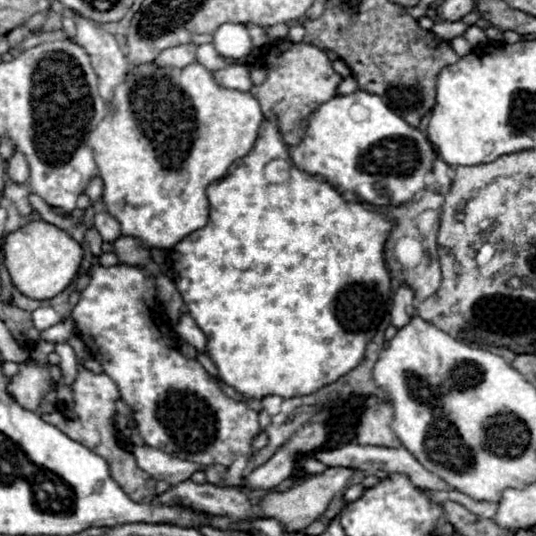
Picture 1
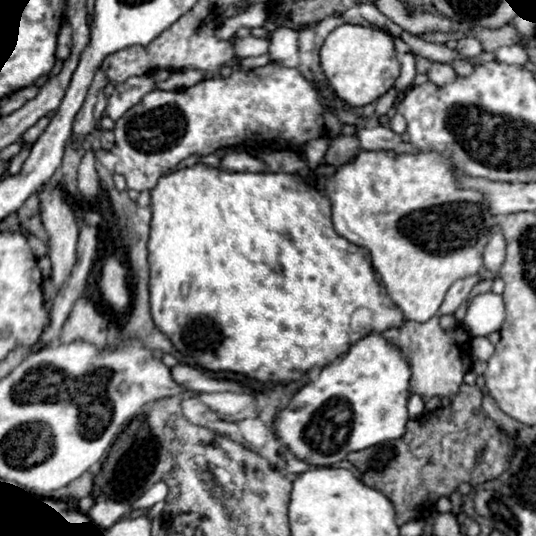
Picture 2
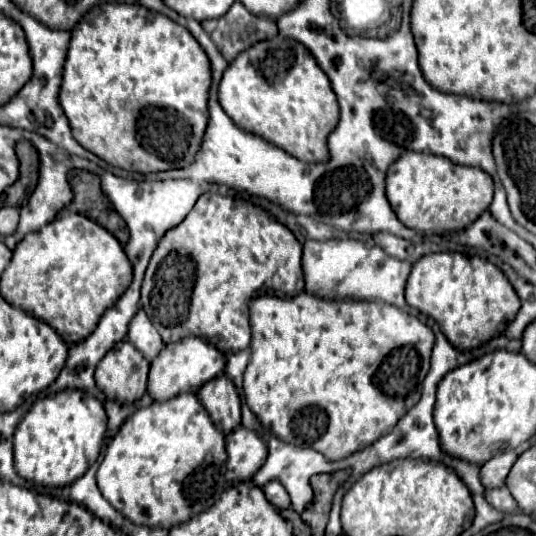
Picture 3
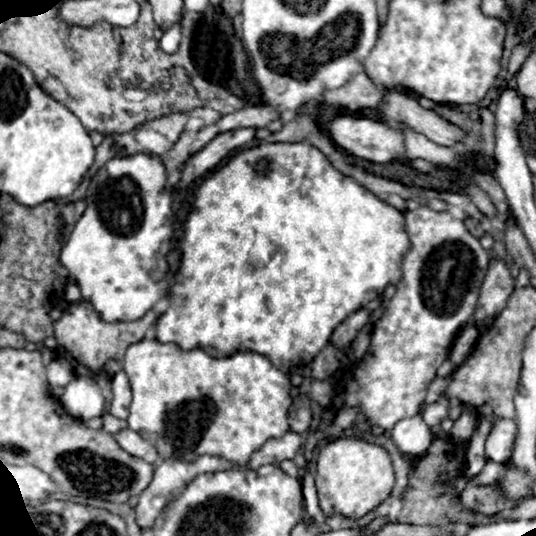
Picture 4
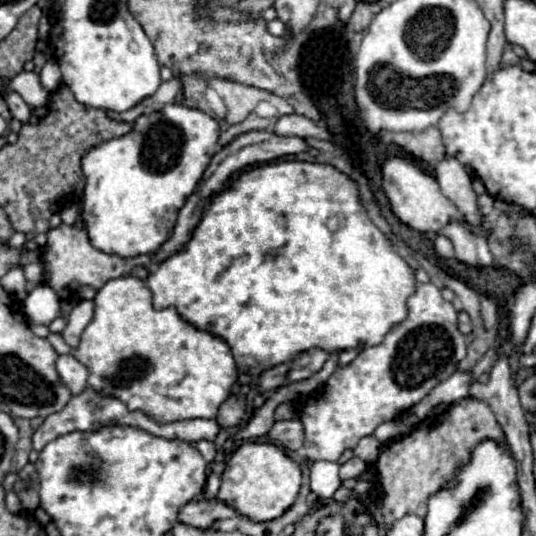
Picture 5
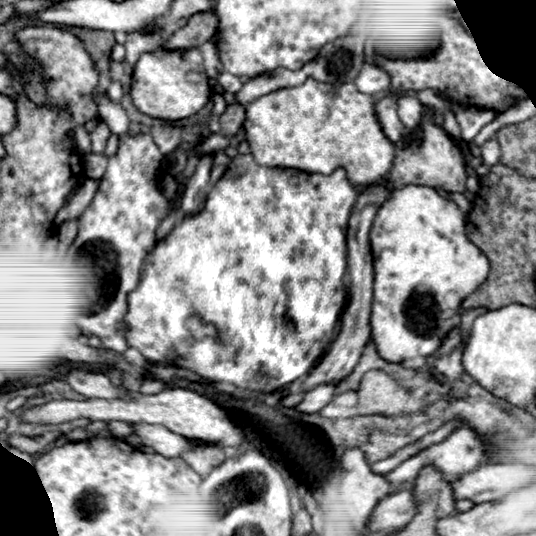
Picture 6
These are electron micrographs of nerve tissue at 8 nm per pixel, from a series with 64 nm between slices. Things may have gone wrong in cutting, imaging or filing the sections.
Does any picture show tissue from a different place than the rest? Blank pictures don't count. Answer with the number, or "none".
3

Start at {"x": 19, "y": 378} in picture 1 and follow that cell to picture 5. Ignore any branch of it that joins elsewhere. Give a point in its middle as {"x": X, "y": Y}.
{"x": 406, "y": 535}

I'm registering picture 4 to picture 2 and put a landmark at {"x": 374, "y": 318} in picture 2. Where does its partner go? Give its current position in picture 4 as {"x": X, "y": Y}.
{"x": 169, "y": 314}

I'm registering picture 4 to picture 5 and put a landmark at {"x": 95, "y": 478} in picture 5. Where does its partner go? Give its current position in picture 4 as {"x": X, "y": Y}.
{"x": 211, "y": 531}

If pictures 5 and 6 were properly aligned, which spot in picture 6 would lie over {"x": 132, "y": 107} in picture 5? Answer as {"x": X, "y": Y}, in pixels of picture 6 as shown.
{"x": 470, "y": 329}

